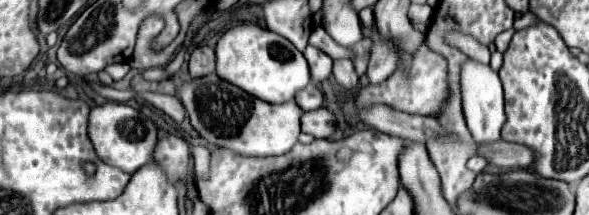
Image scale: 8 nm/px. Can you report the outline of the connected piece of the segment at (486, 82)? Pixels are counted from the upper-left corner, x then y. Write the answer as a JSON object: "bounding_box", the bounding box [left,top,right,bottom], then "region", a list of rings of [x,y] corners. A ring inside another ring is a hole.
{"bounding_box":[461,58,505,144],"region":[[[467,58],[461,66],[461,102],[463,102],[463,116],[467,120],[467,128],[477,144],[489,144],[501,140],[501,128],[505,124],[505,110],[503,110],[503,88],[497,72],[491,66],[481,64],[477,60]]]}

